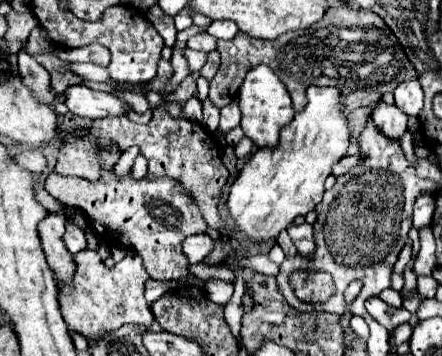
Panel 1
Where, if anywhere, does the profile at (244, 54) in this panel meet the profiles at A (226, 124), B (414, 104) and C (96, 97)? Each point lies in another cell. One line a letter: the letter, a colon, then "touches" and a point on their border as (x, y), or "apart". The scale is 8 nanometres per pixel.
A: touches (227, 103)
B: touches (404, 81)
C: apart

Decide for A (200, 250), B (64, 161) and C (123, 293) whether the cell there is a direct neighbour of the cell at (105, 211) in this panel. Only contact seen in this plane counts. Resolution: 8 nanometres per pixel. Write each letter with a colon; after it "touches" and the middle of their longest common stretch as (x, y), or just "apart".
A: touches (183, 240)
B: touches (76, 175)
C: touches (141, 260)

